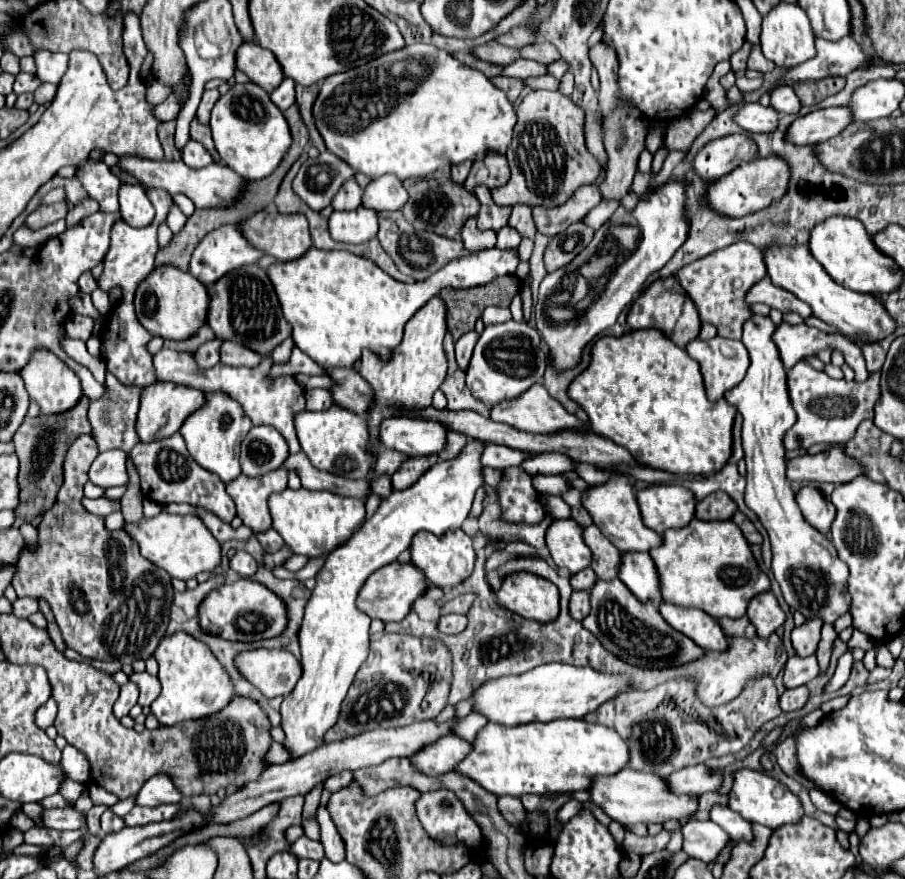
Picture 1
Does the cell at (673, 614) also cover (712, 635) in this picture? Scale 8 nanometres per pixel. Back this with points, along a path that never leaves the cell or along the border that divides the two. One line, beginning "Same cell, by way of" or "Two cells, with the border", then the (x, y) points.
Same cell, by way of (698, 625)

